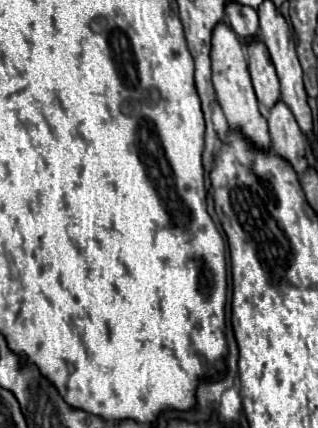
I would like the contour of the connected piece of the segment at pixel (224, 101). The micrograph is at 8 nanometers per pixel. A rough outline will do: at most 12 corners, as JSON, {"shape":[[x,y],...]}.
{"shape":[[212,30],[212,84],[230,128],[270,148],[238,34]]}

